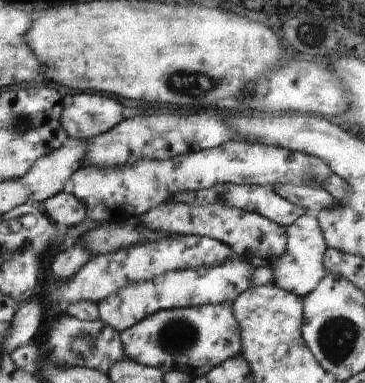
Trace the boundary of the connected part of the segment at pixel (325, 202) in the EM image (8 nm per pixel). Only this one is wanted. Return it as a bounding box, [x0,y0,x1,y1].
[274,185,337,213]

